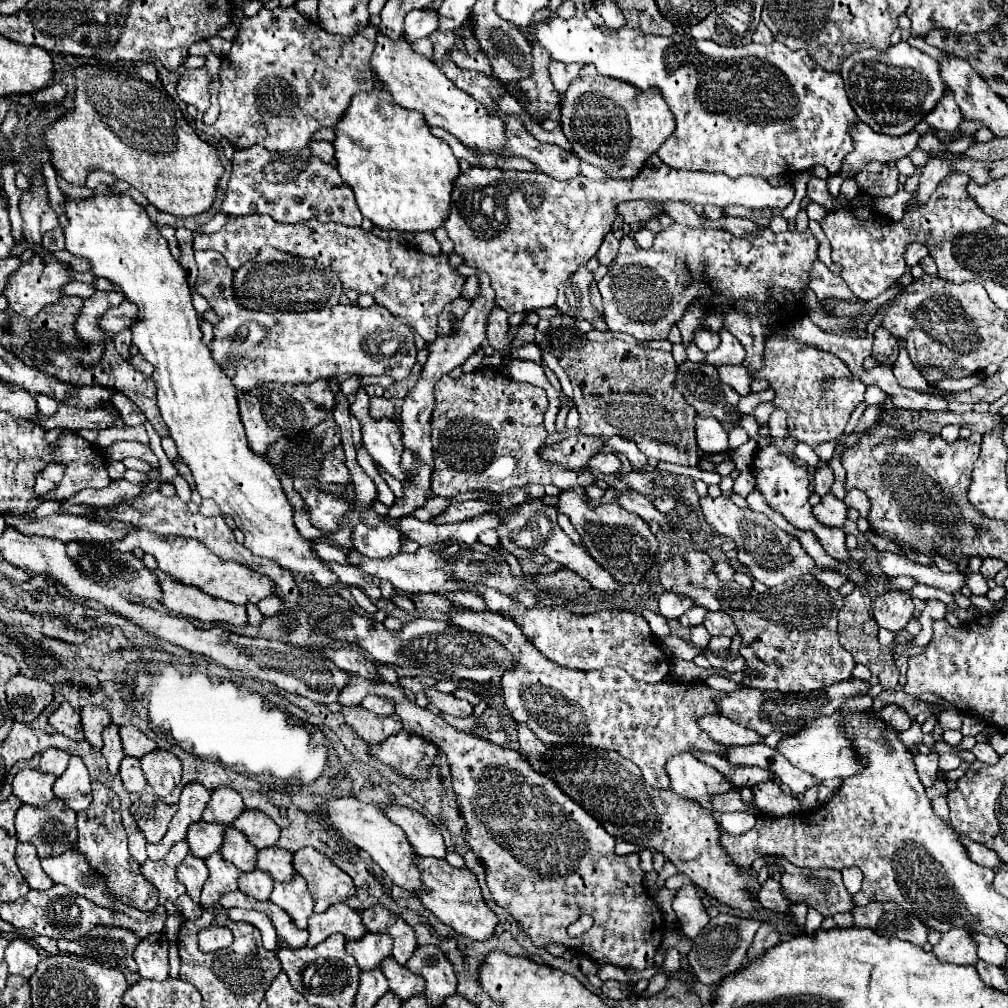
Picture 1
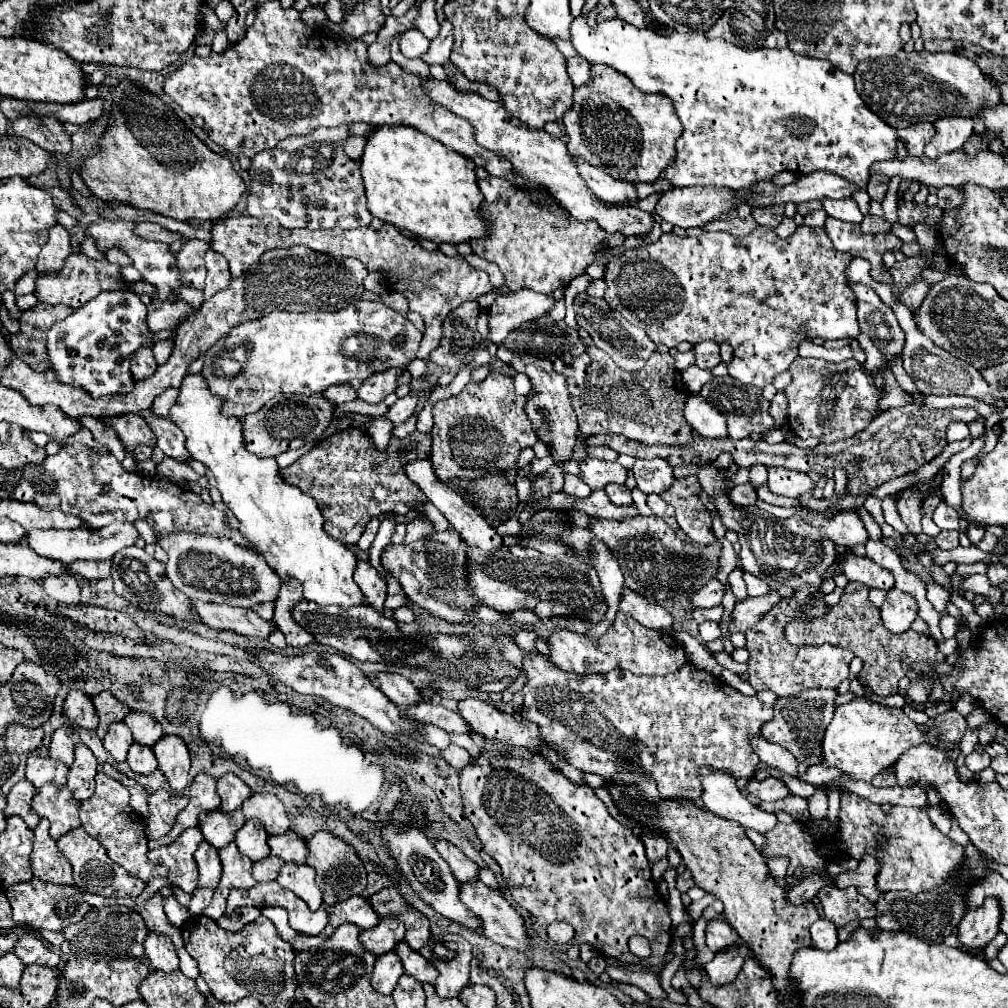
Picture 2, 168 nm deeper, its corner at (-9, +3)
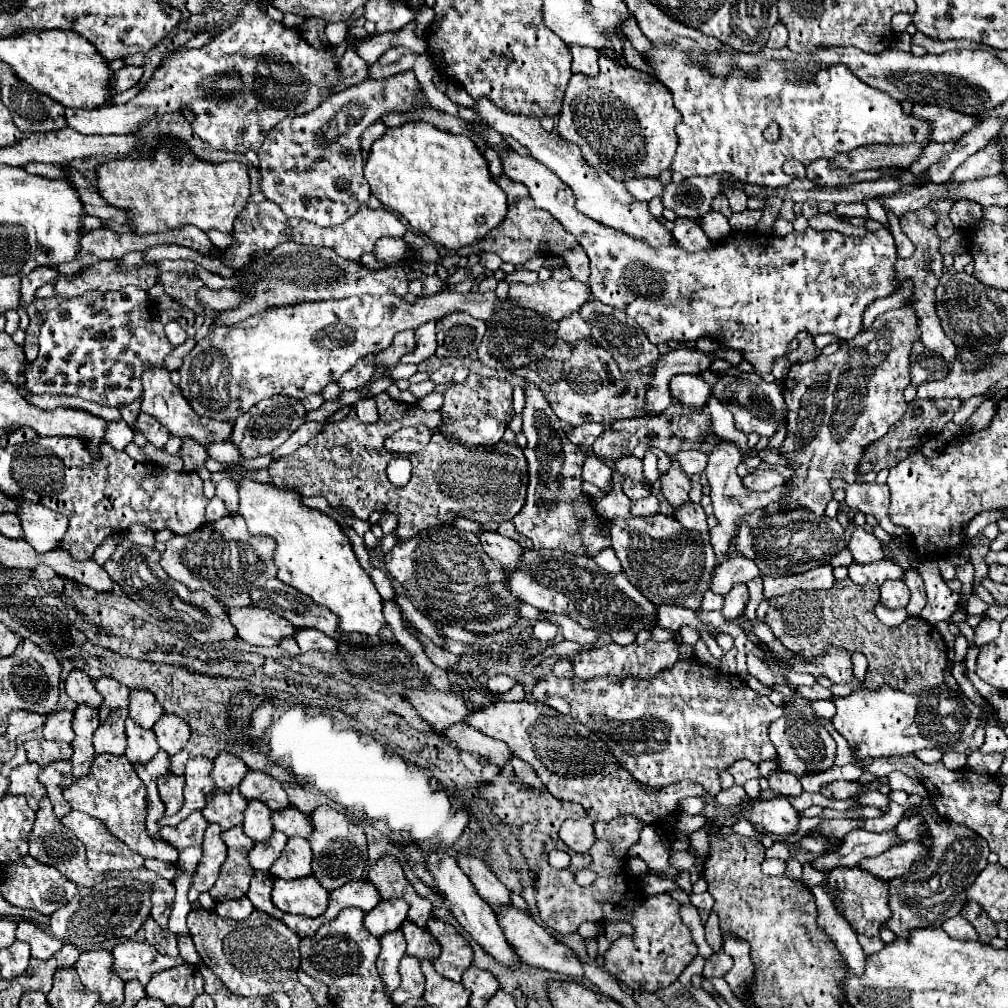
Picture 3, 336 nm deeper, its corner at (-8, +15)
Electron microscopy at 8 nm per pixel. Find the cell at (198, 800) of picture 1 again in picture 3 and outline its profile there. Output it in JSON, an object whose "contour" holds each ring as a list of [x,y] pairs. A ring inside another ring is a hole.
{"contour":[[[192,757],[186,763],[186,787],[184,787],[184,807],[172,815],[172,817],[164,817],[164,821],[160,825],[176,825],[180,819],[188,817],[192,811],[200,811],[206,805],[206,797],[212,793],[212,789],[216,787],[210,771],[212,771],[212,761],[208,757]]]}

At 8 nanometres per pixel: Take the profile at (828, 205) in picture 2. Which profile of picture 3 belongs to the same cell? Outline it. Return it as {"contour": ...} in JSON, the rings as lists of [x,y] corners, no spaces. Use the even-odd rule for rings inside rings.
{"contour":[[[844,203],[844,205],[836,205],[836,211],[838,215],[842,217],[868,217],[868,209],[864,203]]]}

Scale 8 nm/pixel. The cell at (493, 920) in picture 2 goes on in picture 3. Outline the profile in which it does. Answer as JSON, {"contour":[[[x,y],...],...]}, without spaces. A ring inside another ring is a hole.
{"contour":[[[512,907],[512,909],[508,909],[508,913],[498,913],[498,921],[500,921],[500,927],[504,929],[504,933],[508,937],[508,943],[512,943],[512,947],[516,947],[516,953],[524,963],[538,967],[538,969],[544,969],[544,971],[552,971],[552,973],[562,973],[562,975],[570,975],[570,977],[578,977],[578,979],[584,977],[582,963],[580,963],[578,955],[568,945],[554,939],[528,913]]]}

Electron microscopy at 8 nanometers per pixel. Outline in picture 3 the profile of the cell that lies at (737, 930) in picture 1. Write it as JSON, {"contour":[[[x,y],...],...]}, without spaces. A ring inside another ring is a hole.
{"contour":[[[724,951],[720,953],[714,953],[706,959],[706,965],[704,965],[704,977],[706,979],[712,979],[712,977],[724,977],[728,971],[732,969],[732,957],[724,955]]]}

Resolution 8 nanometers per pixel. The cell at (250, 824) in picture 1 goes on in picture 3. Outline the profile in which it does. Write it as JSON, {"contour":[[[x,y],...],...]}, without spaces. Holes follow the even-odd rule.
{"contour":[[[248,771],[248,775],[240,783],[240,793],[248,801],[250,799],[264,801],[272,811],[280,811],[290,805],[280,781],[266,775],[266,773],[260,773],[260,771]]]}

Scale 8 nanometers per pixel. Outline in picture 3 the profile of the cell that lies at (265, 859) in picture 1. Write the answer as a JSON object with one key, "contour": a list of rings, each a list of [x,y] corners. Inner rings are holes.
{"contour":[[[286,807],[282,811],[274,811],[272,813],[272,823],[276,831],[286,833],[288,837],[292,835],[300,835],[300,837],[308,837],[314,829],[312,821],[308,815],[304,815],[302,811],[296,811],[296,807]]]}

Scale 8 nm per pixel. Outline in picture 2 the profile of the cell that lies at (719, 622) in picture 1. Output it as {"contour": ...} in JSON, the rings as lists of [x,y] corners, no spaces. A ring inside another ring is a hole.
{"contour":[[[771,591],[769,595],[763,597],[747,597],[743,601],[735,603],[735,609],[731,613],[729,621],[729,633],[745,633],[751,625],[755,625],[765,611],[769,611],[775,601],[779,601],[781,595],[777,591]]]}

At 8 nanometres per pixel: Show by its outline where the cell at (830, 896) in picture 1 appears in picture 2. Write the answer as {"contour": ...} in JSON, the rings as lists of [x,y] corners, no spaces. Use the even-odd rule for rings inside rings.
{"contour":[[[863,857],[859,867],[855,871],[845,871],[839,875],[827,875],[833,879],[833,887],[857,887],[859,893],[863,893],[871,903],[877,901],[879,893],[875,887],[875,877],[877,877],[877,861],[873,857]]]}

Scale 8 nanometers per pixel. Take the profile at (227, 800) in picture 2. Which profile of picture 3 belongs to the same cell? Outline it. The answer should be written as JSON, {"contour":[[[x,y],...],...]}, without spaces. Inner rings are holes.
{"contour":[[[224,751],[224,753],[220,753],[214,759],[214,769],[212,769],[210,777],[214,779],[214,783],[216,783],[218,789],[228,791],[232,787],[238,787],[246,773],[248,773],[246,763],[240,757]]]}

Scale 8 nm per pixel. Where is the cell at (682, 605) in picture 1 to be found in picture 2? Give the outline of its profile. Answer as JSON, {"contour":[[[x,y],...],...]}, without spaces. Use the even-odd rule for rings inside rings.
{"contour":[[[711,579],[705,587],[701,587],[693,597],[691,597],[691,607],[699,609],[699,607],[715,607],[721,603],[723,599],[723,585],[717,579]]]}

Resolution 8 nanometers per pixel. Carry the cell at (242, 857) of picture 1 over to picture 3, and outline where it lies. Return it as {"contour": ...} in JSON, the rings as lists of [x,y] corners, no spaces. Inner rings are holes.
{"contour":[[[250,801],[244,811],[244,833],[254,841],[266,841],[274,831],[270,815],[272,811],[262,801]]]}

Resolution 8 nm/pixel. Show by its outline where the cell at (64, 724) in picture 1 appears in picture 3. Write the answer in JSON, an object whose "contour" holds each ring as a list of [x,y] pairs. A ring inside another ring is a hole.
{"contour":[[[80,669],[70,671],[70,675],[66,679],[66,691],[68,691],[70,699],[76,701],[76,703],[86,703],[86,705],[92,705],[92,707],[102,705],[102,697],[94,687],[94,679],[90,679]]]}

